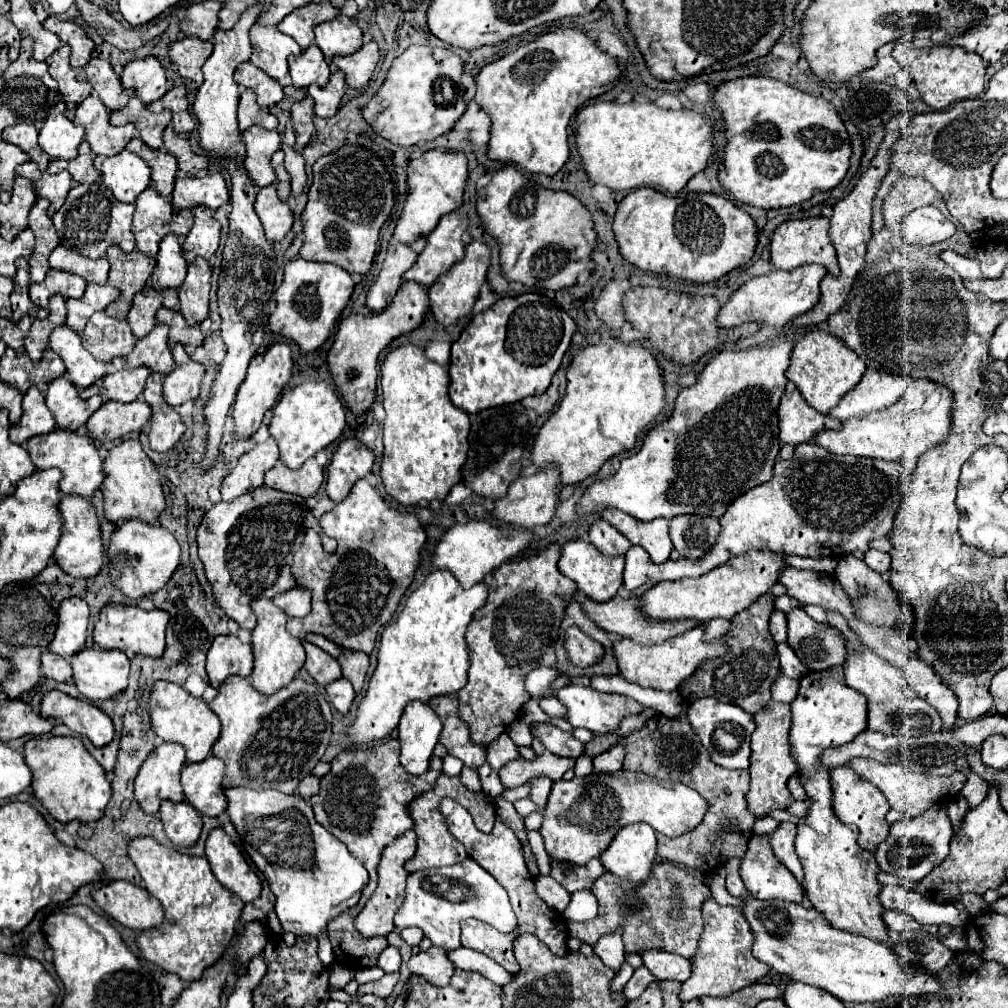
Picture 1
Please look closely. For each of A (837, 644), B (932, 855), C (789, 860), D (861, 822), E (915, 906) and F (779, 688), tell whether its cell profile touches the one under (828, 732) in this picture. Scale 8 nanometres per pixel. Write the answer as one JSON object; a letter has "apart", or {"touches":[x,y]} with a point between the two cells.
{"A":{"touches":[824,669]},"B":{"touches":[876,861]},"C":{"touches":[799,860]},"D":{"touches":[842,821]},"E":{"touches":[878,898]},"F":{"touches":[798,691]}}

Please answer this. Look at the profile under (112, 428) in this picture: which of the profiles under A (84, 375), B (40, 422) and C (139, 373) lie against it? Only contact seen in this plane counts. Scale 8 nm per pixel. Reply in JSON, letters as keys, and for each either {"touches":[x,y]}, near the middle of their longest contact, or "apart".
{"A":"apart","B":"apart","C":{"touches":[121,401]}}

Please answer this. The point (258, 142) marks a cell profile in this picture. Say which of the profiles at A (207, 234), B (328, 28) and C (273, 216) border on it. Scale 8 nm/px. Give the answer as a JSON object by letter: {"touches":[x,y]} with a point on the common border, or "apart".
{"A":"apart","B":"apart","C":{"touches":[265,185]}}

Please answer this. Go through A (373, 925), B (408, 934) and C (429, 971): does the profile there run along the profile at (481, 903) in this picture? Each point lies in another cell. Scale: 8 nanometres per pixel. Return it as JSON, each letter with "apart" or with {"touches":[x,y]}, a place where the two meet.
{"A":{"touches":[402,902]},"B":{"touches":[414,926]},"C":{"touches":[440,947]}}

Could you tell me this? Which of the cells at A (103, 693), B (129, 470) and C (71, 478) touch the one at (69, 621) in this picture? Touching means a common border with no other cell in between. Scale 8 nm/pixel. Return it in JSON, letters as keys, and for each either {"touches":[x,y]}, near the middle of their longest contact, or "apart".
{"A":{"touches":[77,651]},"B":"apart","C":"apart"}

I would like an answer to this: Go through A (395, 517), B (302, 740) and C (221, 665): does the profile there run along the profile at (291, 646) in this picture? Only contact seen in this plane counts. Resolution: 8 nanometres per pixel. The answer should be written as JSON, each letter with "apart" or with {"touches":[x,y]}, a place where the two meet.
{"A":{"touches":[290,632]},"B":{"touches":[267,694]},"C":{"touches":[253,659]}}

